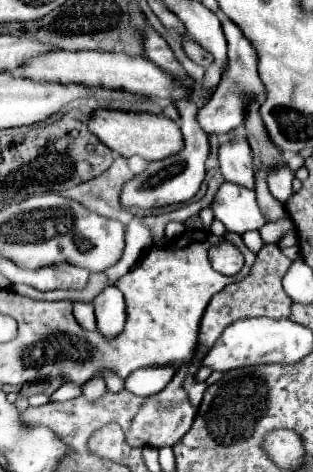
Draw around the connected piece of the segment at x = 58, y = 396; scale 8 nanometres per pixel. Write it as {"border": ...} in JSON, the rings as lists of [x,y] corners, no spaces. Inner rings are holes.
{"border":[[[68,382],[56,390],[50,397],[50,401],[65,401],[82,395],[82,387]]]}

